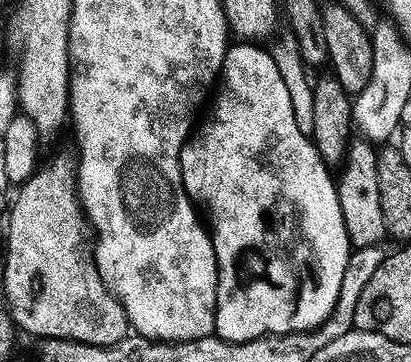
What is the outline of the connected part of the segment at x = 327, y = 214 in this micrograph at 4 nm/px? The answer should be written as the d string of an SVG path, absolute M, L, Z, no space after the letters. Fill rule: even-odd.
M250 41L229 46L228 52L224 54L224 65L215 95L211 100L212 112L209 113L208 120L201 127L199 124L191 132L190 138L180 151L180 180L184 186L184 192L197 208L203 211L204 207L203 214L210 228L212 248L216 254L218 285L216 286L215 334L228 343L245 343L251 339L262 339L270 335L295 335L297 331L312 331L334 309L338 299L338 289L342 287L342 273L346 273L346 261L350 254L346 221L342 221L342 205L338 205L338 193L333 174L327 164L320 159L311 138L304 135L302 129L298 129L298 123L294 117L294 105L290 105L290 89L286 89L286 81L282 81L282 73L269 50L263 51L260 45Z

